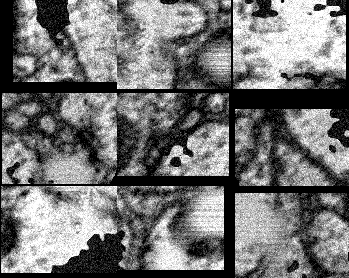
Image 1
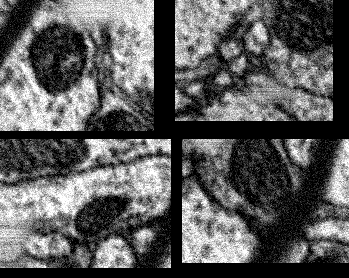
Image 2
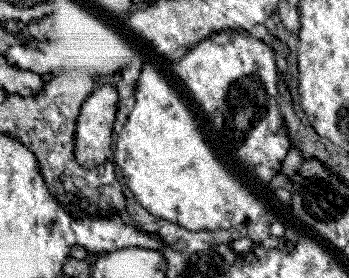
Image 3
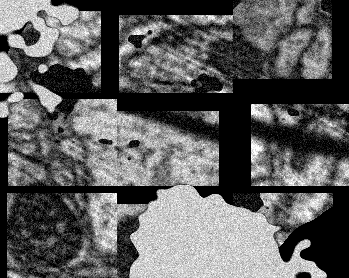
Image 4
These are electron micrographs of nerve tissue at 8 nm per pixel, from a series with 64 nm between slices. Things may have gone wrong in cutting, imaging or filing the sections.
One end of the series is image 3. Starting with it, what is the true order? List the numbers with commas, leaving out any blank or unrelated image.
3, 4, 2, 1

